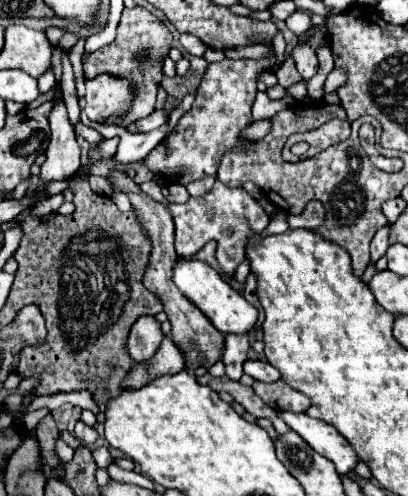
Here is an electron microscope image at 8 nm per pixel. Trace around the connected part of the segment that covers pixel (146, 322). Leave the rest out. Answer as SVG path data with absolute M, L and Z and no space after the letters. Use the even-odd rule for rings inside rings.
M152 315L140 317L132 325L130 335L128 335L128 351L130 351L130 357L136 363L148 361L156 353L156 349L160 347L162 339L164 339L164 333L160 329L158 319L152 317Z

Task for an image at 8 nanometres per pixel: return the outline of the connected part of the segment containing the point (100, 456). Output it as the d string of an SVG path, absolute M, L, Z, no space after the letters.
M106 447L94 449L92 455L94 455L94 461L96 461L96 465L98 465L100 469L108 469L108 465L112 463L112 455L110 455L110 451L108 451Z

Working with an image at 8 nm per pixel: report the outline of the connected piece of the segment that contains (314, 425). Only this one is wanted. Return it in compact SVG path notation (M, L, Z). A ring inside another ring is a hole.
M278 411L278 417L284 419L284 423L292 431L296 431L316 453L330 459L336 465L338 473L350 473L356 467L358 463L356 451L352 449L352 445L348 445L344 437L340 437L340 433L332 425L308 417L306 413Z

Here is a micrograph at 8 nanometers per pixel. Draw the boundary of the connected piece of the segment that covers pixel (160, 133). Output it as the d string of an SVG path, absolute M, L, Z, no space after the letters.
M82 111L80 113L80 121L86 123L89 127L96 129L101 135L103 132L109 132L109 134L120 134L120 145L118 145L118 153L112 157L114 163L122 163L122 165L128 165L128 163L136 163L140 161L142 157L146 157L162 139L164 139L164 125L160 129L154 129L150 133L130 133L125 128L116 126L107 126L103 124L94 123L86 119L86 113Z

